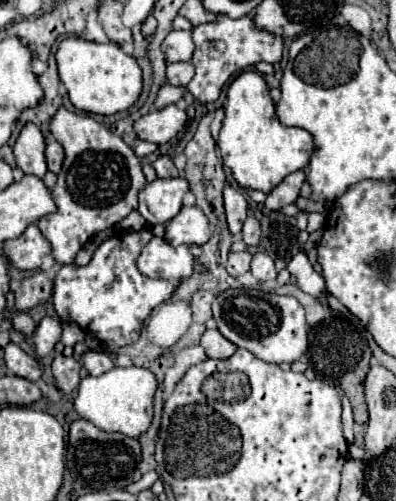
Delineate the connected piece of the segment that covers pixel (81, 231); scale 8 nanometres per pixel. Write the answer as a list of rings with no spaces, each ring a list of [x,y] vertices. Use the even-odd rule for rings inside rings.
[[[60,107],[50,121],[50,133],[64,147],[64,163],[58,173],[58,181],[52,189],[52,197],[58,205],[58,211],[52,215],[44,215],[38,221],[38,227],[52,245],[52,257],[60,265],[66,265],[66,263],[74,263],[76,253],[84,247],[88,239],[120,223],[138,207],[138,191],[146,185],[146,179],[140,167],[140,159],[134,155],[132,147],[126,145],[118,135],[114,135],[110,129],[106,129],[86,113],[74,113],[68,111],[66,107]]]

